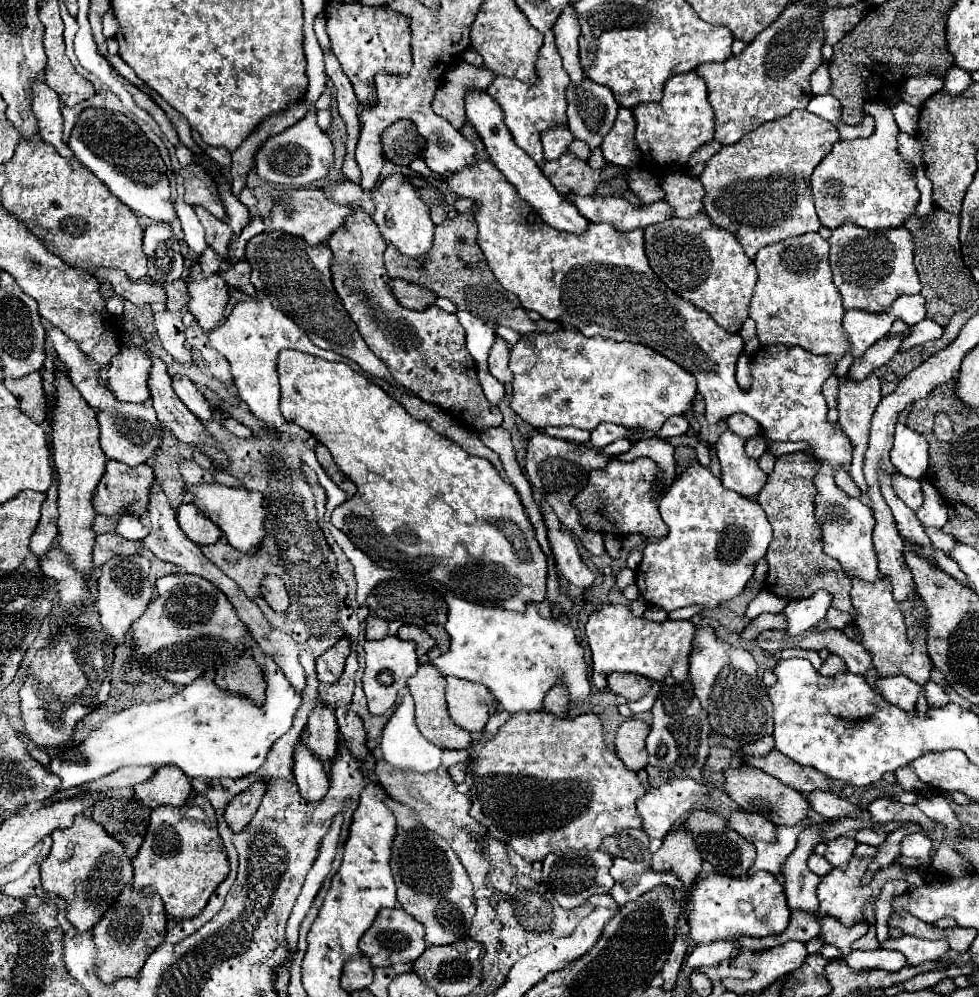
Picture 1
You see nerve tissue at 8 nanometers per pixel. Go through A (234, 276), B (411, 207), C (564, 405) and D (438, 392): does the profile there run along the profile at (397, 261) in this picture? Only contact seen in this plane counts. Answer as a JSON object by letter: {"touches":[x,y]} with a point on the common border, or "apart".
{"A":"apart","B":{"touches":[416,256]},"C":{"touches":[541,332]},"D":{"touches":[385,263]}}

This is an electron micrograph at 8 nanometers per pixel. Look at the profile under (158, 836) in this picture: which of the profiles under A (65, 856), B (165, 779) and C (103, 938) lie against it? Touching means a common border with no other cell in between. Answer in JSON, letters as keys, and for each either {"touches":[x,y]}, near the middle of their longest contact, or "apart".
{"A":{"touches":[133,870]},"B":{"touches":[174,805]},"C":{"touches":[157,896]}}

